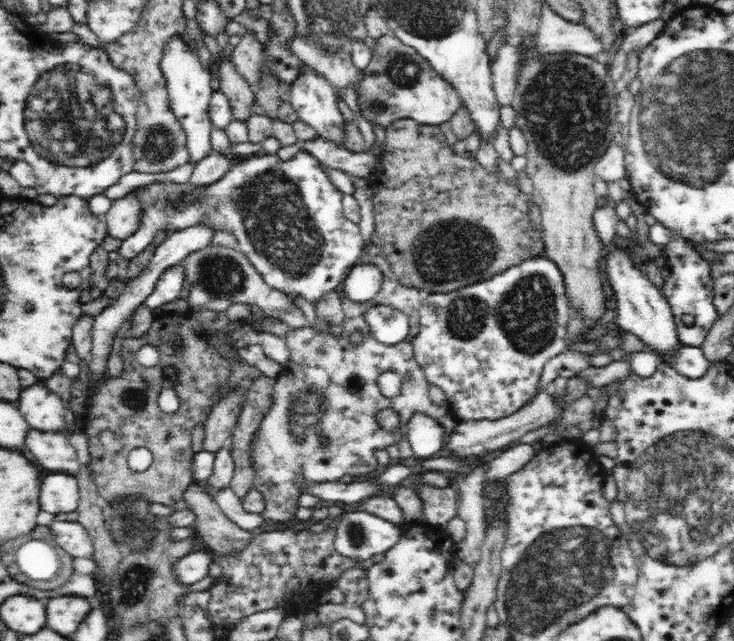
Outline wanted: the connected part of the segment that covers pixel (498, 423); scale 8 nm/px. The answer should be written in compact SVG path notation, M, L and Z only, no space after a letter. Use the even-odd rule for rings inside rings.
M572 375L567 379L567 383L565 384L565 394L562 402L556 401L556 398L552 397L552 394L548 392L539 392L527 405L524 405L520 410L517 410L514 414L508 415L507 417L496 420L485 419L460 422L449 434L446 448L452 450L454 454L462 456L464 459L467 456L482 456L498 448L508 448L514 444L514 440L517 441L527 432L538 430L540 426L546 426L548 422L552 422L554 418L559 418L563 413L563 409L573 401L584 396L586 390L588 390L588 383L586 383L582 377Z

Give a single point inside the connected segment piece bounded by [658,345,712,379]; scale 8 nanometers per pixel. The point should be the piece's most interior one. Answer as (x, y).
(690, 361)

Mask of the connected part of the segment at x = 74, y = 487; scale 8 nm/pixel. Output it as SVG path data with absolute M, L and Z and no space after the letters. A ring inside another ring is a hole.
M48 474L42 478L40 507L51 514L69 513L78 510L80 487L77 477L64 474Z

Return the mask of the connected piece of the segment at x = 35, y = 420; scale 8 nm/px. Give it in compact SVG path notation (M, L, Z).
M38 384L22 388L17 401L19 411L34 430L61 431L67 424L67 407L63 400Z

